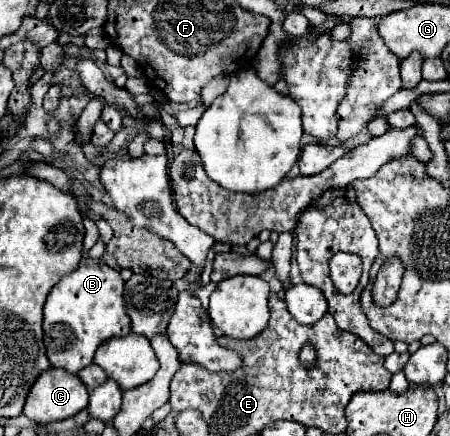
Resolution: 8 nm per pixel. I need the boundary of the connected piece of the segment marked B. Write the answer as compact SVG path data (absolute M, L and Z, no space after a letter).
M81 258L79 266L69 276L63 276L55 284L55 288L43 308L45 348L47 348L49 362L55 368L75 374L93 362L93 356L95 356L95 350L99 348L99 344L103 344L109 338L125 336L131 332L131 320L129 320L129 316L125 312L125 304L123 304L123 284L125 282L121 280L121 276L115 268L107 266L103 260L89 260L89 258Z

